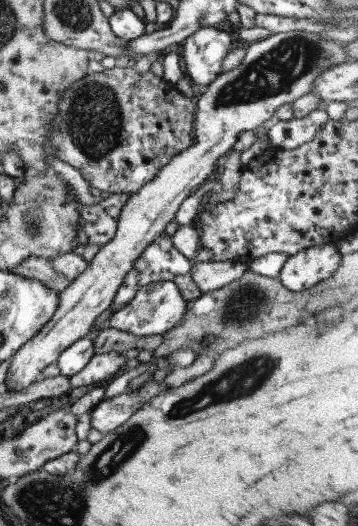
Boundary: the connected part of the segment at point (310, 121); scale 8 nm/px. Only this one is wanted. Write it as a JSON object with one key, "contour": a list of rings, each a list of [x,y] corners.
{"contour":[[[314,109],[295,119],[274,120],[267,128],[269,144],[279,150],[294,150],[301,144],[310,142],[328,119],[324,109]]]}

